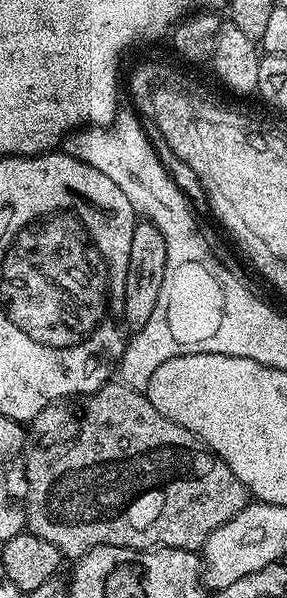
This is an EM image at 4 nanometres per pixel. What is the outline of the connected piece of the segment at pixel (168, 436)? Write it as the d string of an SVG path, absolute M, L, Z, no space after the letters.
M110 381L98 391L82 395L76 401L58 401L31 420L31 431L41 435L42 447L25 457L25 476L29 482L27 531L43 541L51 541L62 556L76 561L91 549L103 545L151 551L174 547L184 551L204 548L207 537L219 525L231 521L251 496L231 473L231 469L189 434L175 425L151 401L134 387Z

